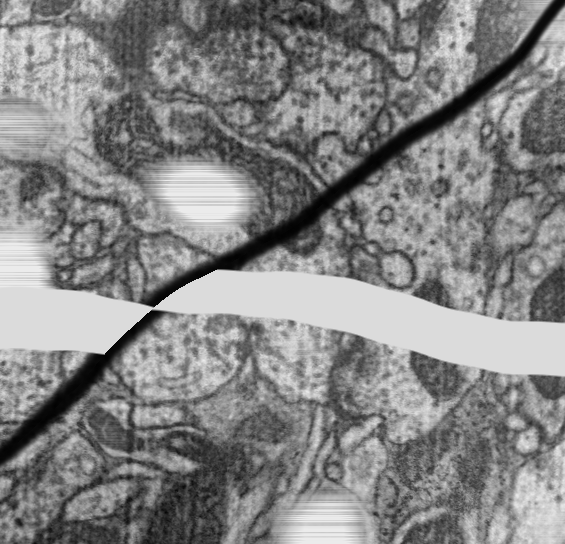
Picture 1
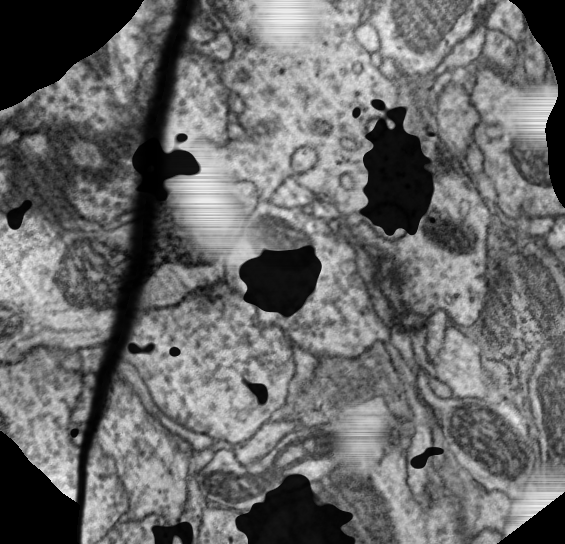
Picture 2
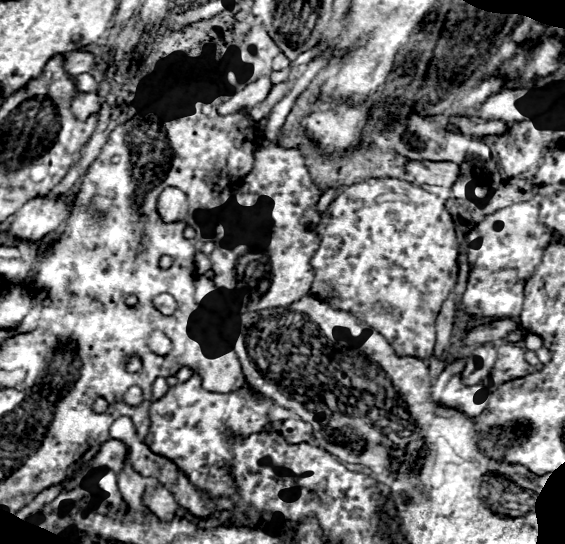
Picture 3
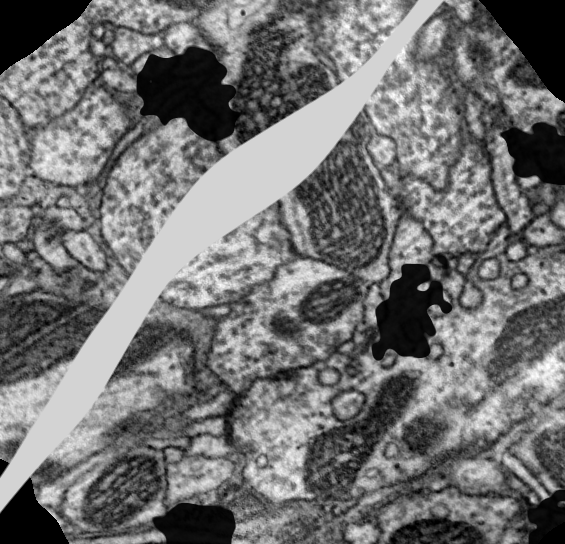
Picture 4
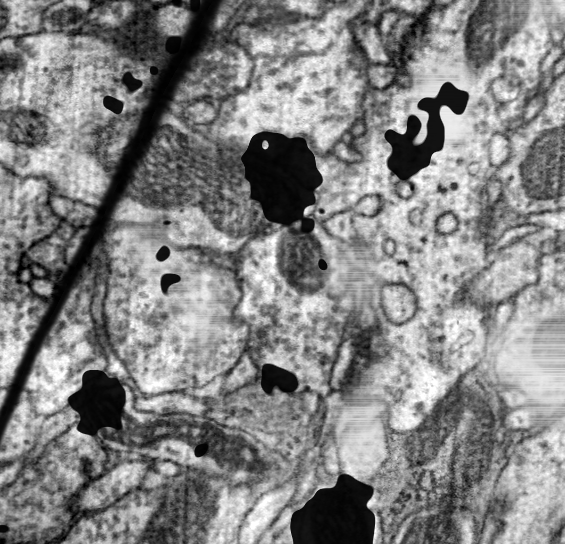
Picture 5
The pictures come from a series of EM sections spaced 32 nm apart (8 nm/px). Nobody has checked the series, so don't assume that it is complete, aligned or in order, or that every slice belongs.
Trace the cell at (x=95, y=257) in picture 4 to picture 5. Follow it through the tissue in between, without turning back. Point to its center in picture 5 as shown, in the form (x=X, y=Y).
(x=167, y=404)

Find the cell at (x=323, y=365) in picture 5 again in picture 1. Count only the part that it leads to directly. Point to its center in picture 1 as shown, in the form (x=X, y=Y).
(x=295, y=259)

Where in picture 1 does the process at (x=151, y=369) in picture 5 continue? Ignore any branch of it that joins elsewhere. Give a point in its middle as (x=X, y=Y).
(x=167, y=320)

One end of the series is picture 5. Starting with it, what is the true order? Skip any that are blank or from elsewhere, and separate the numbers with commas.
5, 2, 1, 3, 4

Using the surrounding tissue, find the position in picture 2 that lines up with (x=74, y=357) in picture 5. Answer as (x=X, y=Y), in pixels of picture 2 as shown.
(x=165, y=459)

